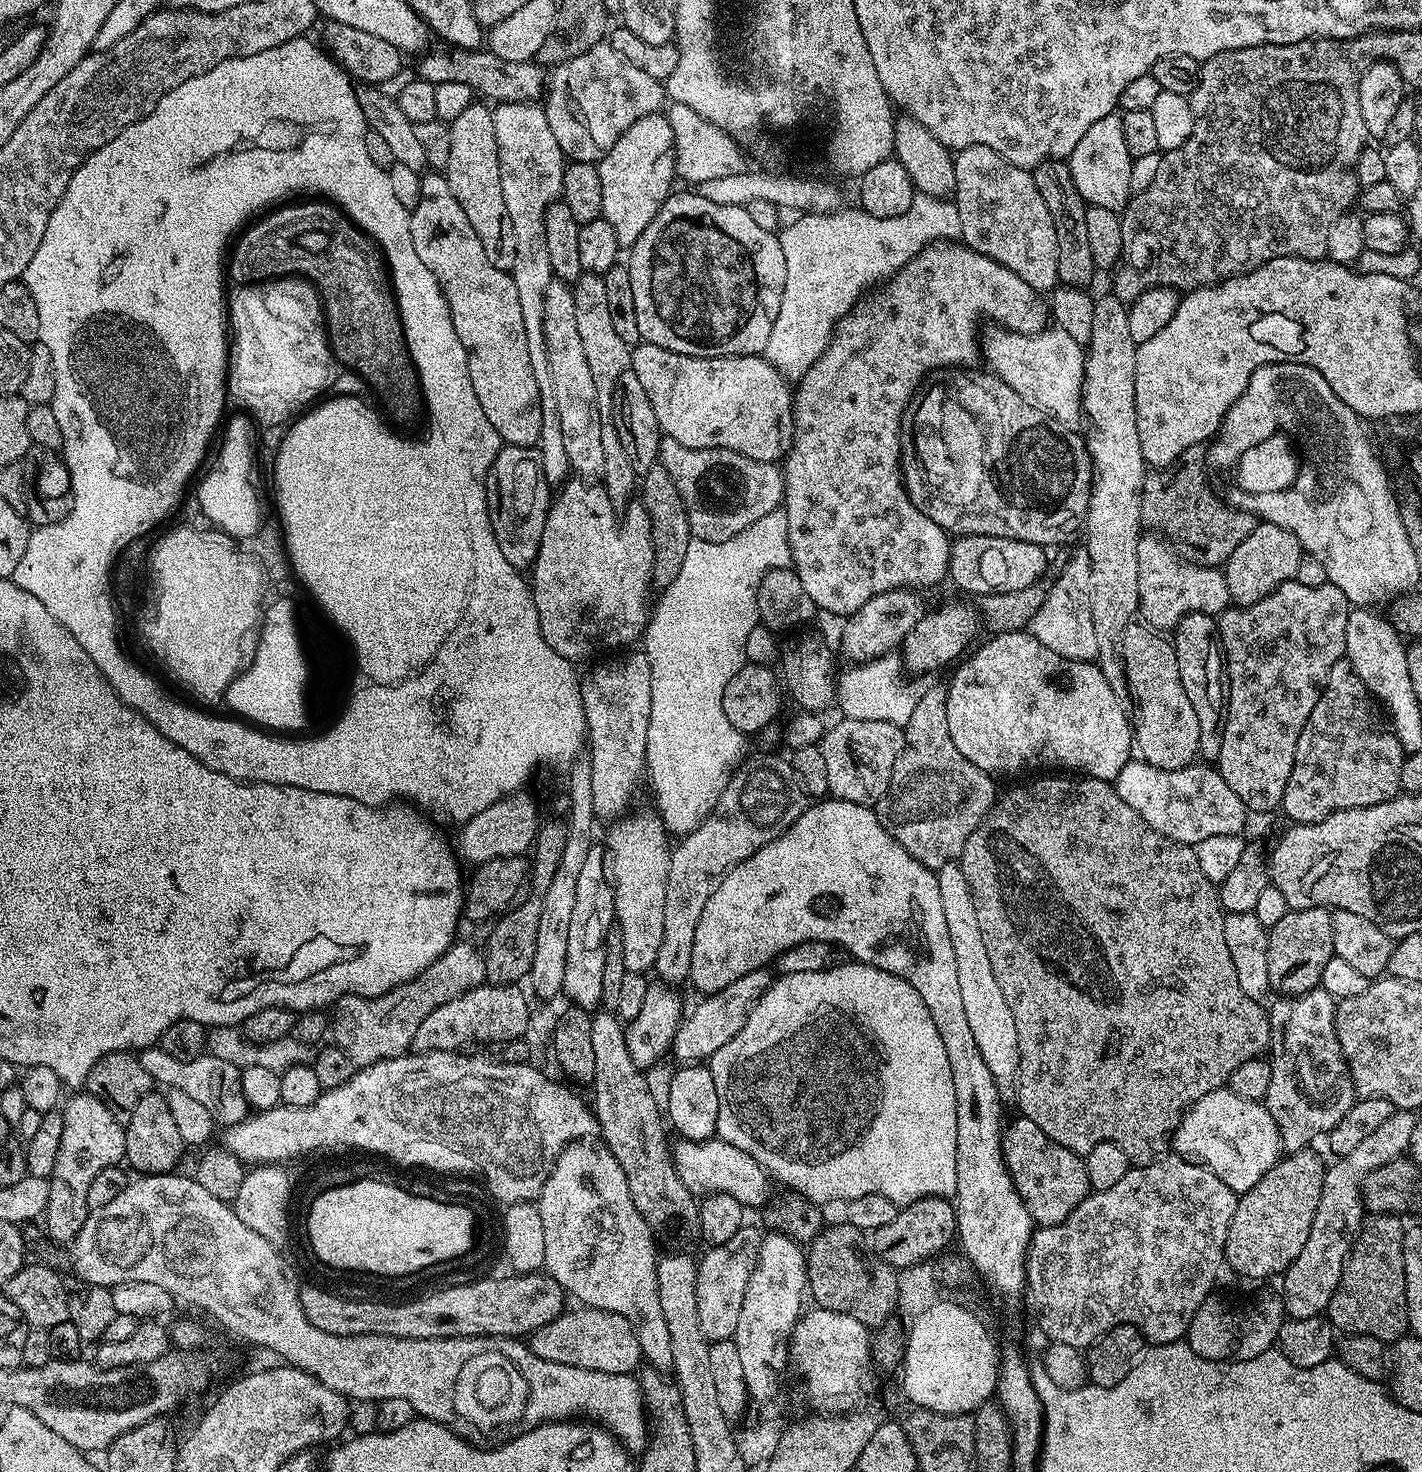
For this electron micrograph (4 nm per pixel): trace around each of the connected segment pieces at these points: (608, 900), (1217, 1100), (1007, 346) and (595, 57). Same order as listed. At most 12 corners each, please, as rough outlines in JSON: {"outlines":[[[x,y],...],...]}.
{"outlines":[[[593,846],[574,886],[562,992],[601,1007],[614,890]],[[1227,1086],[1188,1107],[1175,1155],[1248,1192],[1282,1159],[1259,1100]],[[992,326],[982,356],[1065,426],[1084,416],[1085,349],[1066,330]],[[606,42],[555,65],[542,107],[572,162],[595,161],[665,85]]]}

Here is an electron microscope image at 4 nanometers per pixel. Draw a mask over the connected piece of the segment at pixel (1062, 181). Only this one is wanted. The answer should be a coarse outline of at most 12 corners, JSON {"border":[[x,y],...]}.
{"border":[[1068,161],[1031,169],[1054,218],[1058,281],[1087,289],[1098,275],[1089,205]]}

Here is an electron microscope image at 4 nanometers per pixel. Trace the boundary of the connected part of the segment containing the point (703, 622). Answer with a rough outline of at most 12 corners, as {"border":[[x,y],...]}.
{"border":[[782,508],[693,538],[642,640],[646,780],[673,837],[745,759],[722,698]]}

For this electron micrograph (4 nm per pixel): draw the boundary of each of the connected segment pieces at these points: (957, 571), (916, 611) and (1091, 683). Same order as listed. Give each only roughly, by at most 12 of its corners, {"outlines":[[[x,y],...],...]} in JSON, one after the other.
{"outlines":[[[956,536],[948,576],[976,598],[1026,590],[1048,568],[1043,547]],[[911,588],[878,594],[843,621],[852,662],[895,653],[925,614]],[[1031,631],[955,665],[946,722],[991,776],[1115,781],[1134,750],[1099,663]]]}

